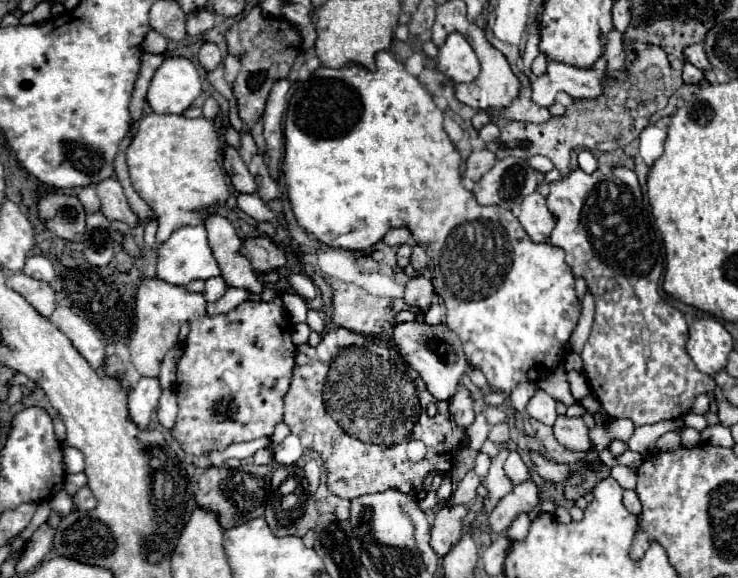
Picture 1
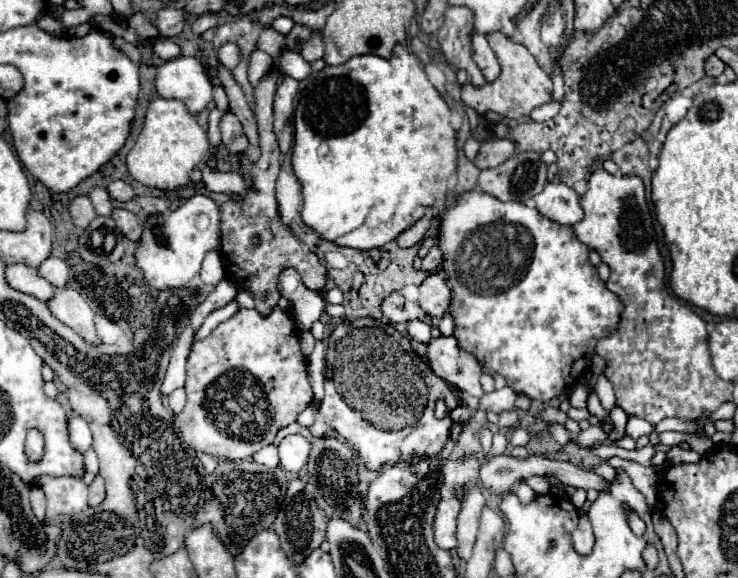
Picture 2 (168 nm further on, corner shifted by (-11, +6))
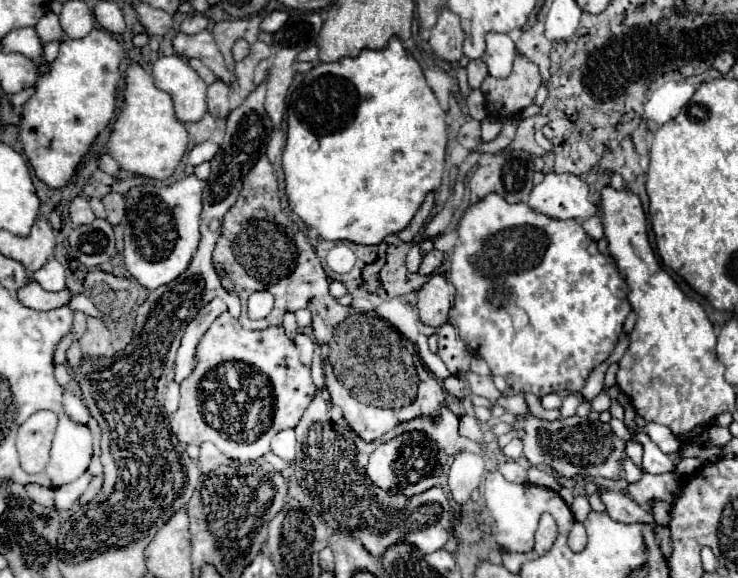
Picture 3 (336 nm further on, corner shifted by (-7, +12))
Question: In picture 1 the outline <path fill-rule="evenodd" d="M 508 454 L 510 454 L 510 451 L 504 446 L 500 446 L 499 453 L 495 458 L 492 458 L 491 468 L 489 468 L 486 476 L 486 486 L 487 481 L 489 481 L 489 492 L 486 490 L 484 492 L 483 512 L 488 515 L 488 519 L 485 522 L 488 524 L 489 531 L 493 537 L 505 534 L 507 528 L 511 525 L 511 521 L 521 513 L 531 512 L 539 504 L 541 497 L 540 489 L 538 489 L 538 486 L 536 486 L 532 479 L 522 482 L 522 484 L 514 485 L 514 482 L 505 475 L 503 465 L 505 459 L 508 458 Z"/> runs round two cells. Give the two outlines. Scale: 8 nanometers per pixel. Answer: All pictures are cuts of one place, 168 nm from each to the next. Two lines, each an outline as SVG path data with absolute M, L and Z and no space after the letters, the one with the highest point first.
M500 446L499 453L495 458L492 458L491 468L489 468L486 476L486 486L487 481L489 481L489 492L486 490L484 492L485 499L483 512L486 514L491 513L491 511L495 509L497 503L513 490L514 482L505 475L503 469L508 454L510 454L510 451L504 446Z
M532 479L514 485L513 490L497 503L491 513L487 514L488 519L485 522L493 537L505 534L517 515L531 512L539 504L540 497L540 489Z

